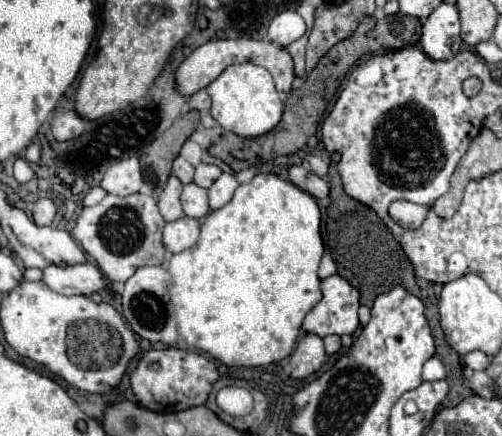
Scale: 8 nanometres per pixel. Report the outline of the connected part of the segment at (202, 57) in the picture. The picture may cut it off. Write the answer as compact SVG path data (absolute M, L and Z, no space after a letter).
M237 37L229 39L212 39L204 45L200 45L198 49L194 49L182 63L180 67L176 69L174 73L174 81L176 81L176 93L182 95L182 97L188 97L188 95L194 95L196 91L204 89L210 81L214 81L228 65L234 65L234 63L256 63L256 65L262 65L266 67L272 77L274 77L274 83L276 83L276 89L280 93L288 93L292 91L292 81L294 81L294 63L292 63L292 57L290 53L284 49L284 47L276 47L269 41L258 41L250 37Z

